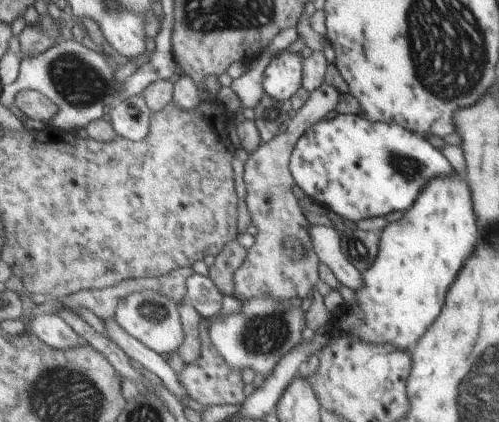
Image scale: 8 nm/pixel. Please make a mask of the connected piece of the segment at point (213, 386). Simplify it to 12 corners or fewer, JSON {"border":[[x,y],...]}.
{"border":[[221,293],[220,309],[199,319],[202,357],[177,373],[187,397],[199,404],[239,405],[241,375],[214,349],[211,322],[240,312]]}

